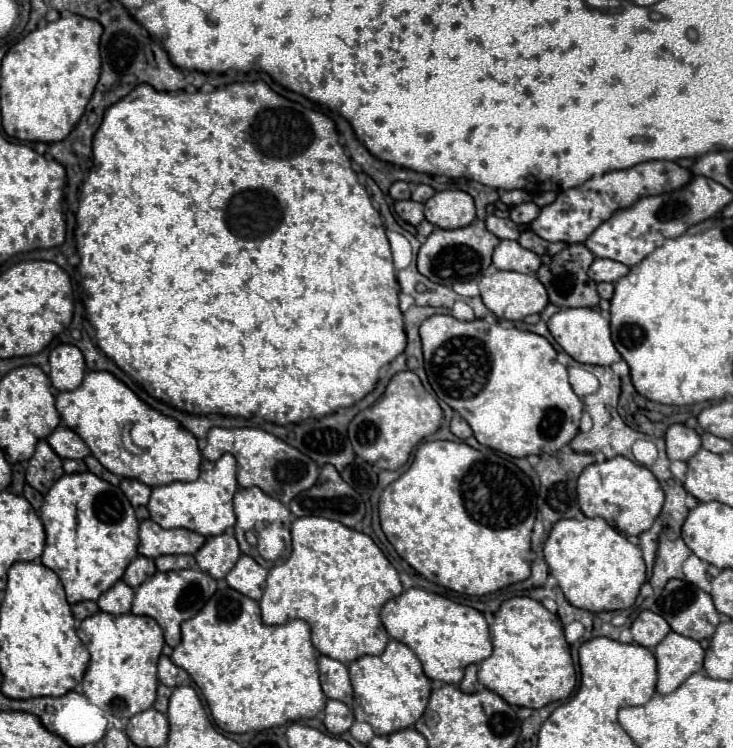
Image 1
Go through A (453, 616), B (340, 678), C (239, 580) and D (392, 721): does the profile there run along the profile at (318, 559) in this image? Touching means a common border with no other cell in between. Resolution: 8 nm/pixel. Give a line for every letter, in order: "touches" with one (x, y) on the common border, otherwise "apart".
A: touches (380, 612)
B: touches (333, 658)
C: touches (265, 585)
D: touches (371, 654)

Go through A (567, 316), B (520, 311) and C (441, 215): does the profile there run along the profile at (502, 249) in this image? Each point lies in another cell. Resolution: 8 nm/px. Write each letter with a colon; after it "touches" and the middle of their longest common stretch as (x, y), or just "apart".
A: apart
B: touches (514, 271)
C: apart

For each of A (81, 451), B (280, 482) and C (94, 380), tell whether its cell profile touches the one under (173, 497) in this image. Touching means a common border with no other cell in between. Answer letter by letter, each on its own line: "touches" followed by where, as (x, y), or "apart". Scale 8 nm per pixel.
A: apart
B: touches (233, 458)
C: touches (182, 480)

